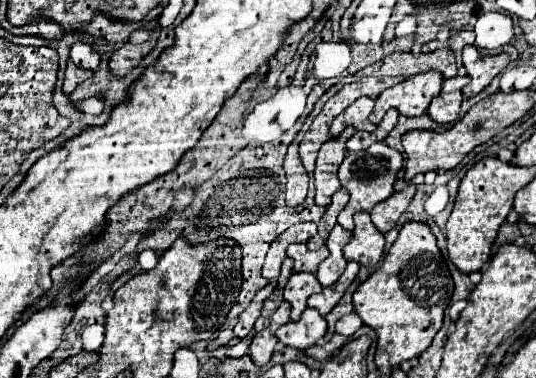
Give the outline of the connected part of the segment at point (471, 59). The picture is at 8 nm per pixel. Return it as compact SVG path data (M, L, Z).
M467 45L463 49L463 65L467 69L467 75L471 77L471 83L465 85L463 95L471 97L477 95L479 91L483 91L491 79L505 69L509 63L509 55L507 53L499 53L499 55L483 55L479 53L473 45Z

